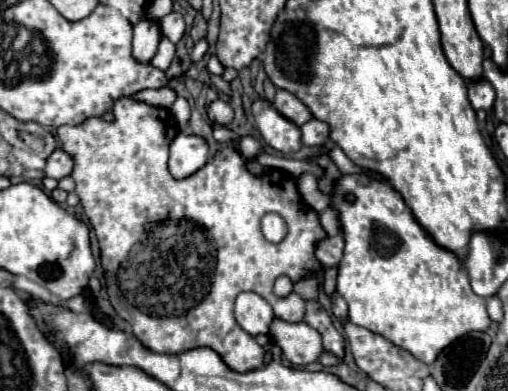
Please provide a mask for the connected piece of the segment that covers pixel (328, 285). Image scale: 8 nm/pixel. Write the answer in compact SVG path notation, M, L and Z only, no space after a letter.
M336 266L330 268L326 274L324 274L324 282L322 282L322 292L330 298L336 290Z

